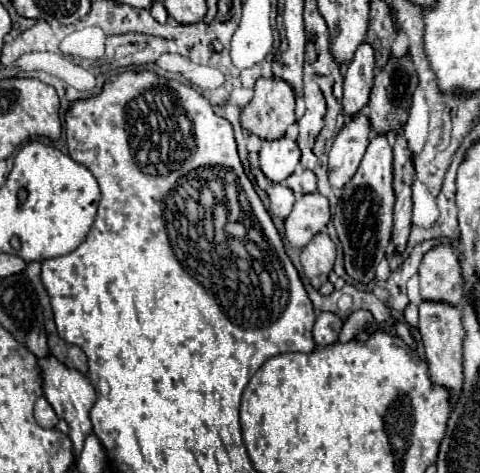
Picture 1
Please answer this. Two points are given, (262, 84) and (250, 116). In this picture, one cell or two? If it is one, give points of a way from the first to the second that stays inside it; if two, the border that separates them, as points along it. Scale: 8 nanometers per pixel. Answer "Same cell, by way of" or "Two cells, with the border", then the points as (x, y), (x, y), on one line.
Same cell, by way of (262, 100)

